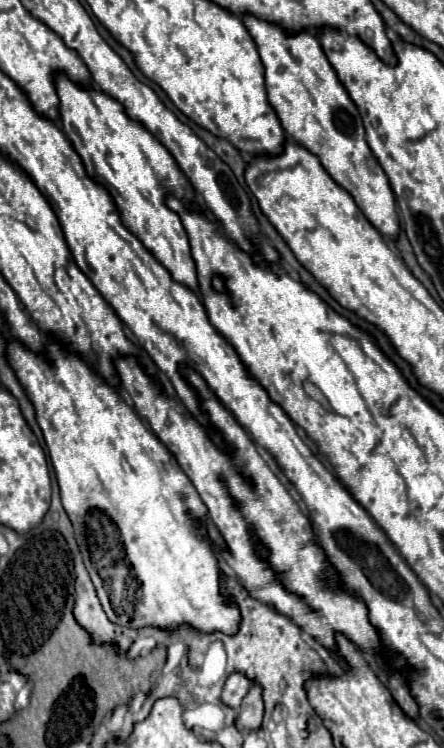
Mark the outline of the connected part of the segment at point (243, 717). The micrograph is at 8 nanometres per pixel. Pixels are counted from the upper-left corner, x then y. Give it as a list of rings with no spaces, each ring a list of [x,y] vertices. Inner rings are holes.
[[[253,684],[241,702],[241,708],[237,712],[237,720],[239,720],[243,732],[253,732],[261,726],[261,718],[263,718],[261,688],[257,684]]]

